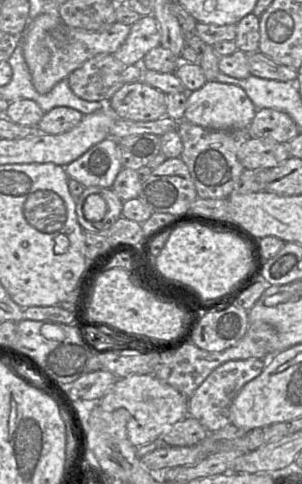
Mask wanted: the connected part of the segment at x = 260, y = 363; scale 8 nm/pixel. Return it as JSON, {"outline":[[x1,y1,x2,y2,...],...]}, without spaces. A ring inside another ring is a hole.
{"outline":[[249,358,230,360,218,366,188,398,188,415,198,420,208,433,228,425,229,409,235,396,246,383,262,373,267,361,268,359]]}

